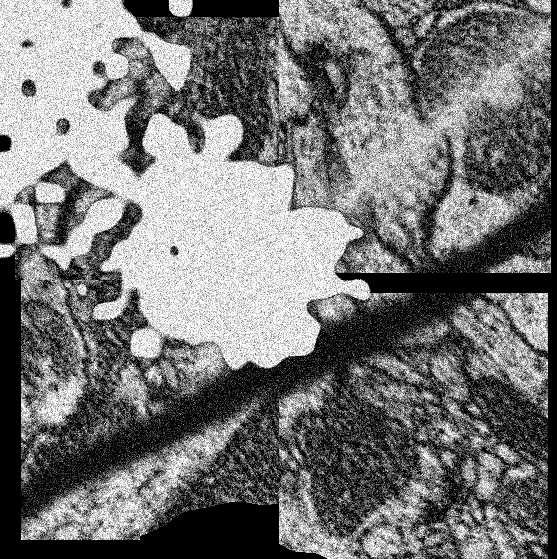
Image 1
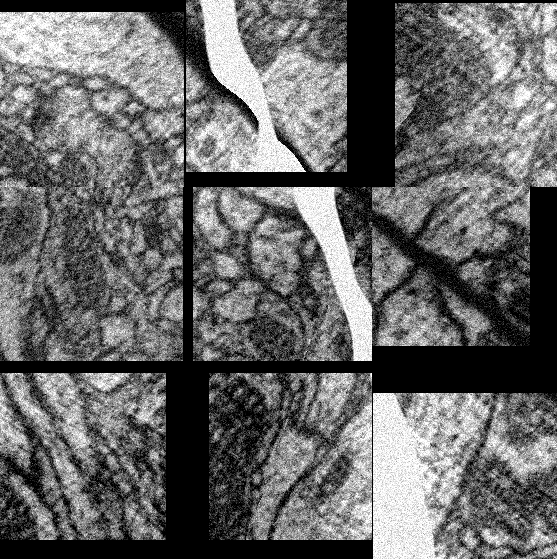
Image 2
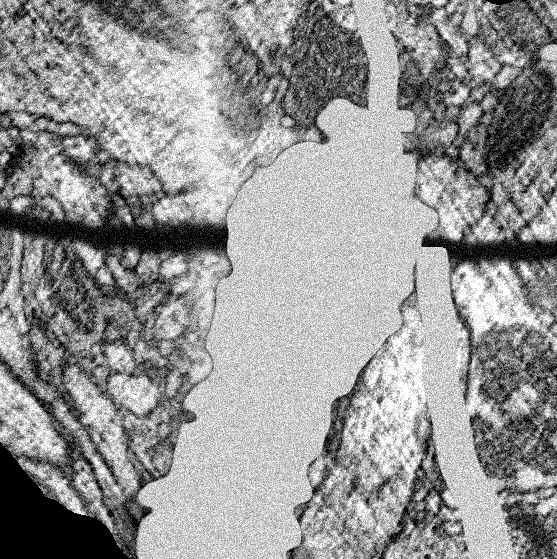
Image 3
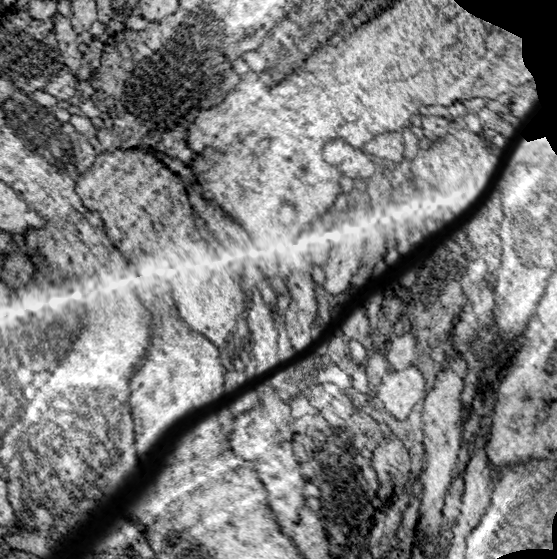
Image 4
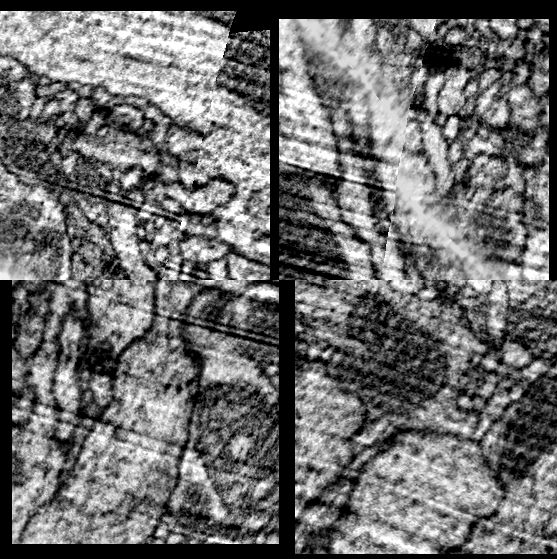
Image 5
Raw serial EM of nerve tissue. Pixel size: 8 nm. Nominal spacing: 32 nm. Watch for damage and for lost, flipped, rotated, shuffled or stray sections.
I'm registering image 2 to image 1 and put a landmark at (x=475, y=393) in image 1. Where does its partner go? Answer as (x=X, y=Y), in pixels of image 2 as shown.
(x=545, y=139)

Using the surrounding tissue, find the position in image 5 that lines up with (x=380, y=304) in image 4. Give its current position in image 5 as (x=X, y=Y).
(x=426, y=89)

